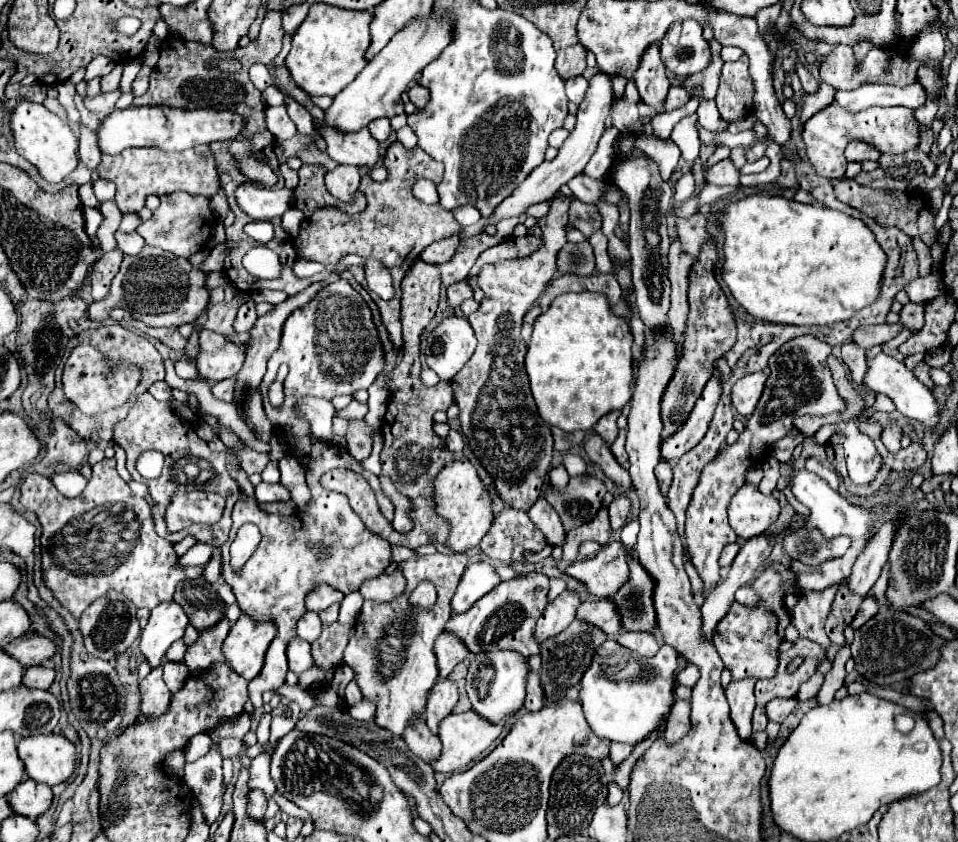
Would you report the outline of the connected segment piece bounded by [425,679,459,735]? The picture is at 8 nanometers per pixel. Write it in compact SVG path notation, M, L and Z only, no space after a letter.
M441 679L435 683L431 695L429 695L429 703L427 703L427 711L425 711L425 723L427 727L433 731L433 735L439 733L439 723L441 719L445 719L447 715L453 713L453 707L457 705L457 687L455 683Z

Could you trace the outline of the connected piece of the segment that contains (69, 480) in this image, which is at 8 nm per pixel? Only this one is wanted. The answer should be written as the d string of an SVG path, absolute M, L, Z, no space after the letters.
M79 471L57 473L53 475L53 483L65 497L79 497L87 487L87 479Z

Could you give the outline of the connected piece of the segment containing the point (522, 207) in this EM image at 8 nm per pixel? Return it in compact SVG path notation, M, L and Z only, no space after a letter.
M597 73L589 79L589 89L585 93L585 99L581 101L579 105L579 111L577 111L577 125L575 129L569 133L569 137L565 139L565 143L561 145L557 157L551 161L551 163L541 163L535 171L531 171L525 181L501 203L495 207L495 211L489 215L489 217L481 217L475 225L467 227L467 229L461 229L459 233L459 239L467 239L467 237L475 237L479 233L485 231L487 225L497 225L501 219L507 219L507 217L519 217L523 215L531 205L535 203L543 203L547 199L551 199L559 187L563 183L567 183L569 179L573 179L577 173L581 173L587 165L587 161L591 159L591 155L595 153L597 149L597 141L605 129L605 119L607 119L607 113L609 113L609 107L611 107L611 81L609 81L609 75L607 73Z

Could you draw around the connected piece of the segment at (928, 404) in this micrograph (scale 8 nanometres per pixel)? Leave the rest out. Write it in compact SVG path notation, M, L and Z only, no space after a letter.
M879 353L869 363L869 369L867 369L865 377L863 377L863 383L873 391L891 397L895 407L897 407L897 411L903 417L907 417L911 421L917 421L923 429L929 429L929 431L937 429L937 425L939 425L939 403L937 403L937 399L911 371L905 369L905 365L901 361L895 361L893 357L887 357L885 353Z

